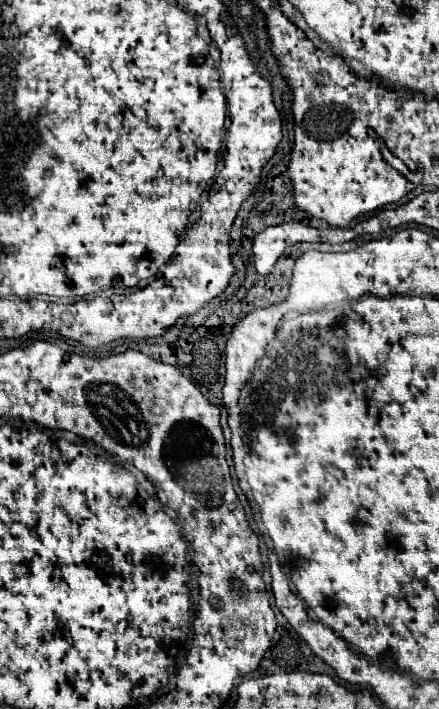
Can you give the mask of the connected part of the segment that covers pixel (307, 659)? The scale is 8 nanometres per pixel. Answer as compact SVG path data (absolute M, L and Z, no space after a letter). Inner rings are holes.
M280 620L272 646L266 652L260 670L264 674L276 672L292 672L292 670L306 670L306 672L330 672L318 656L312 658L310 646L298 636L298 632L284 620Z

